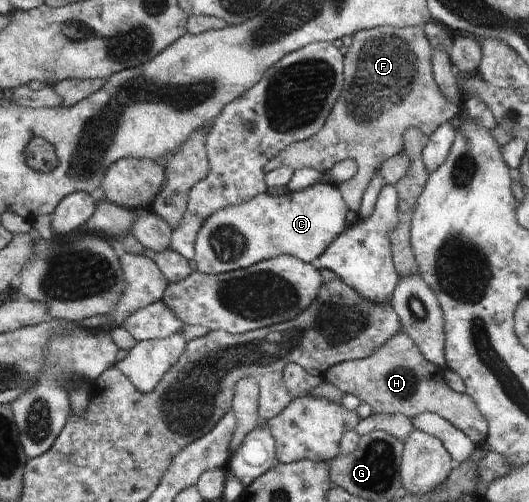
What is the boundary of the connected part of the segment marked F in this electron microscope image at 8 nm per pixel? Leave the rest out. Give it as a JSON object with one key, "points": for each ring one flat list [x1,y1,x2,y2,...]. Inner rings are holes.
{"points":[[379,26,369,31,359,31,352,35,351,47,344,55,344,85,341,95,334,103,324,126,311,137,295,142,284,149,277,157,269,160,263,168,264,173,288,166,293,171,308,167,321,173,343,160,355,160,358,172,353,179,337,185,349,212,357,216,361,198,369,185,370,179,376,175,384,160,398,154,402,149,402,135,409,128,420,129,430,136,439,126,447,123,457,115,462,108,449,103,439,91,439,86,432,70,432,53,434,52,422,26,398,28,395,26]]}

